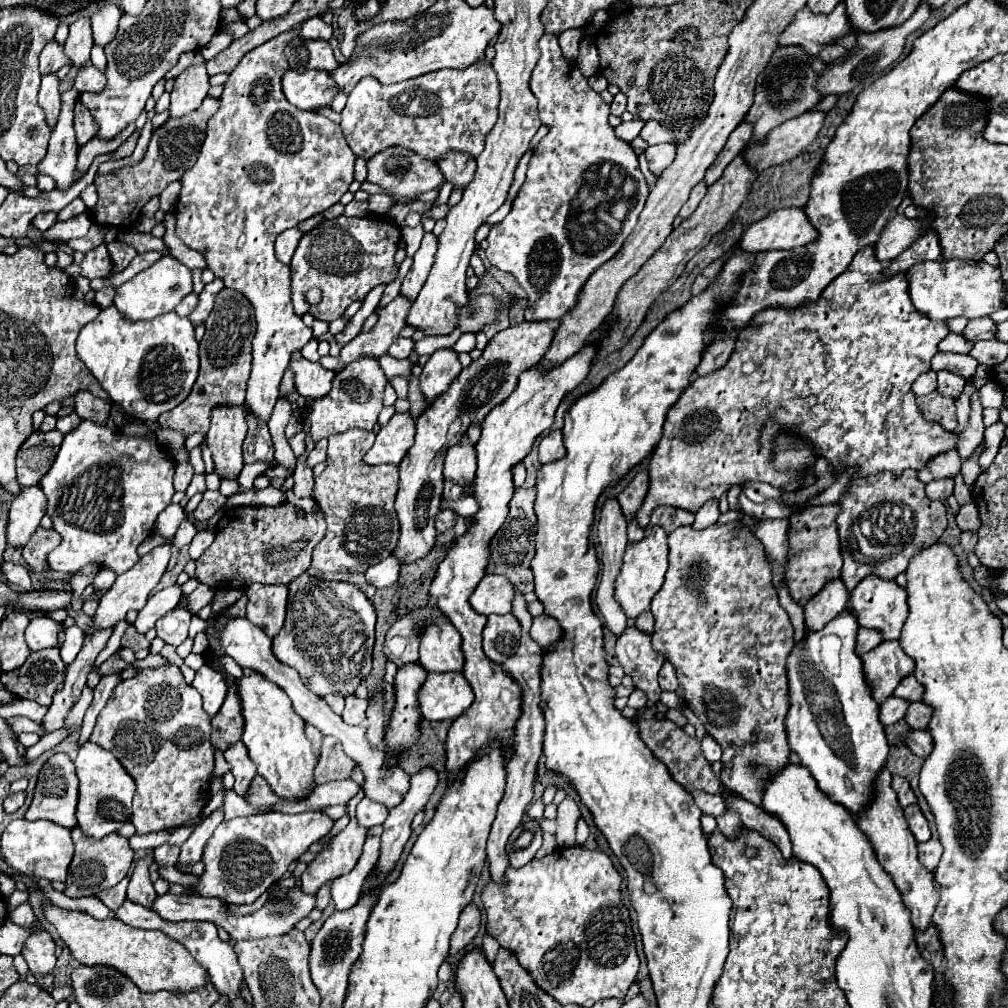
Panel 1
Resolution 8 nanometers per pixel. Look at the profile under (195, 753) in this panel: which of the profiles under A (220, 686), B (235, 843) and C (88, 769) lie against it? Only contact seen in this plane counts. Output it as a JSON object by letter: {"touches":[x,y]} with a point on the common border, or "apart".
{"A":{"touches":[201,701]},"B":"apart","C":{"touches":[124,768]}}

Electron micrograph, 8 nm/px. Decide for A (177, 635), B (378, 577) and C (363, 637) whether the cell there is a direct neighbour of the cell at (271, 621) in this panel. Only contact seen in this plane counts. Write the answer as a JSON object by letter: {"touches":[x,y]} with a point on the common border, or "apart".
{"A":"apart","B":"apart","C":{"touches":[285,612]}}

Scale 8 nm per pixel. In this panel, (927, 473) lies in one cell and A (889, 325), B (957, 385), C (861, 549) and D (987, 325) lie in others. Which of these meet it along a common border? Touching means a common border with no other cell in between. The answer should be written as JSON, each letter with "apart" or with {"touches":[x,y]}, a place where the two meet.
{"A":{"touches":[935,456]},"B":"apart","C":{"touches":[919,478]},"D":"apart"}

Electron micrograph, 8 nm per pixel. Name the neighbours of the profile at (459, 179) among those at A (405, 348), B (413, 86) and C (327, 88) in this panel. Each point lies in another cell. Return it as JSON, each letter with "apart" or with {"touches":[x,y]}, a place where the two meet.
{"A":"apart","B":{"touches":[457,151]},"C":"apart"}

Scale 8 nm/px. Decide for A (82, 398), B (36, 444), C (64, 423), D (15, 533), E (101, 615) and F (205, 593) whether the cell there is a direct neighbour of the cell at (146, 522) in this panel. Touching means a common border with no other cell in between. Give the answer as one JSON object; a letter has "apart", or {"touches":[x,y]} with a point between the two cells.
{"A":{"touches":[95,422]},"B":{"touches":[53,462]},"C":{"touches":[73,428]},"D":{"touches":[46,498]},"E":{"touches":[130,567]},"F":"apart"}

